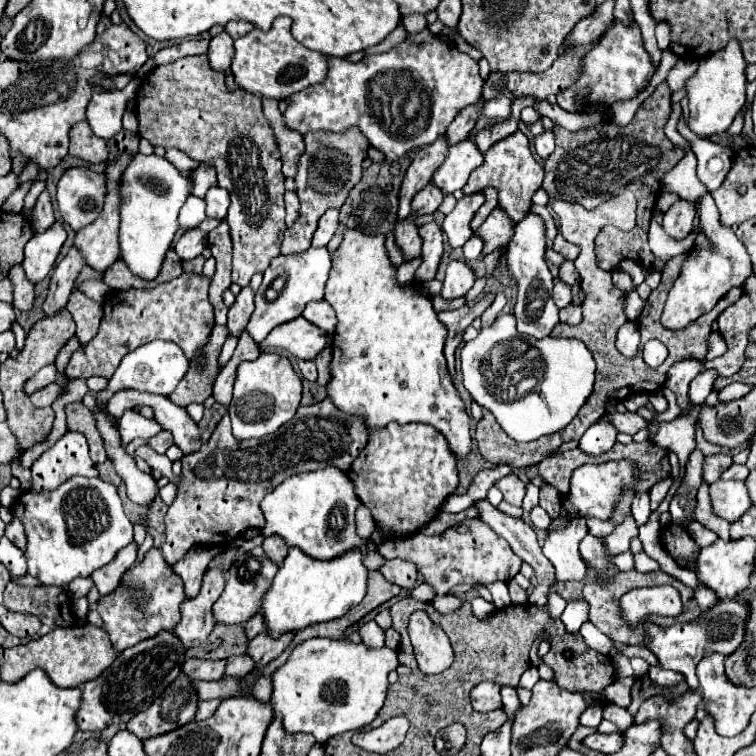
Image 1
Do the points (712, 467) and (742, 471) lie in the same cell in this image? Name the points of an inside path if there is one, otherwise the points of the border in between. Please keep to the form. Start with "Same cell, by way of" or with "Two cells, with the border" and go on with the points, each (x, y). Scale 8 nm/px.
Two cells, with the border (721, 479), (722, 474), (733, 463)

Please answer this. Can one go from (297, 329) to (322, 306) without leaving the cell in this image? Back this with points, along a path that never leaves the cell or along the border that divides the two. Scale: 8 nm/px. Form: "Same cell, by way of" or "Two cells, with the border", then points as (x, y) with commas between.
Two cells, with the border (302, 315), (306, 320), (309, 320), (329, 335)

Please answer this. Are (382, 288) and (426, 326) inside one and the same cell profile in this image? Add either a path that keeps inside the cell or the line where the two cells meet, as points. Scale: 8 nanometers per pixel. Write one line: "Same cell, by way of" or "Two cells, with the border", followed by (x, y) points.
Same cell, by way of (405, 306)

